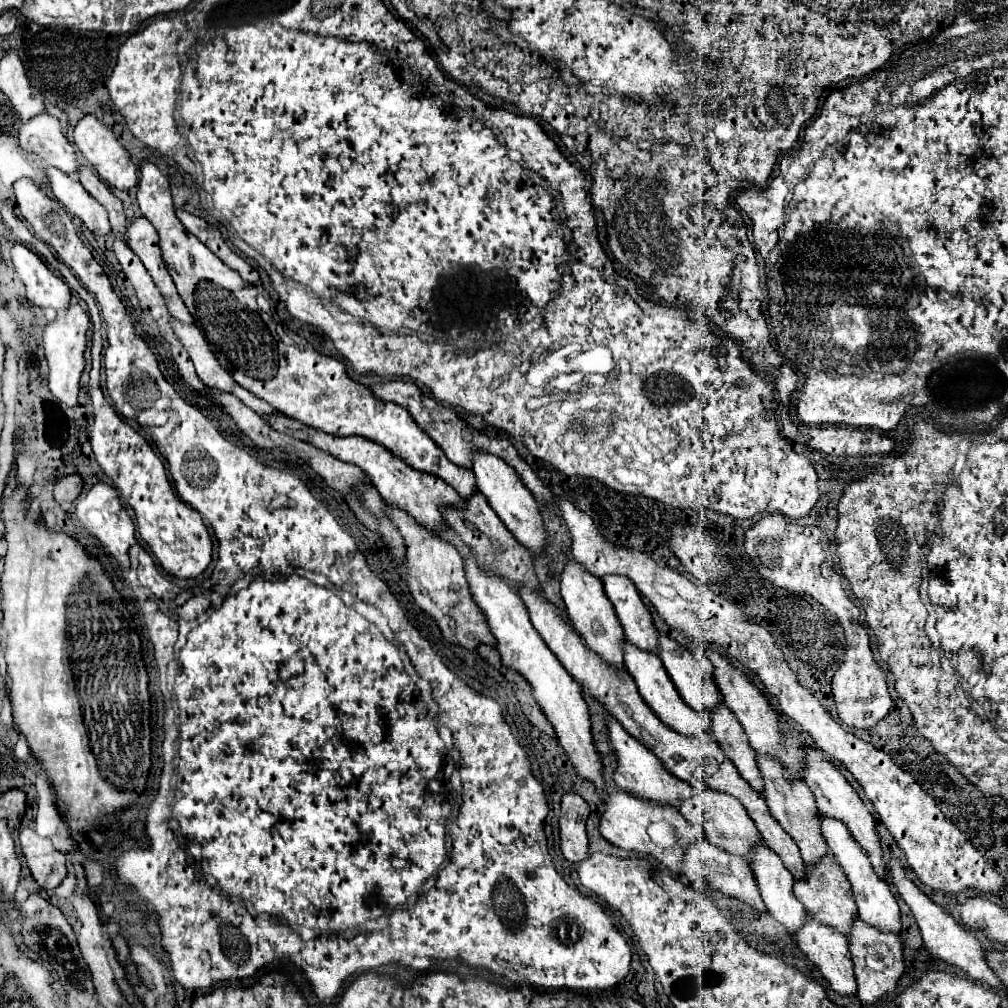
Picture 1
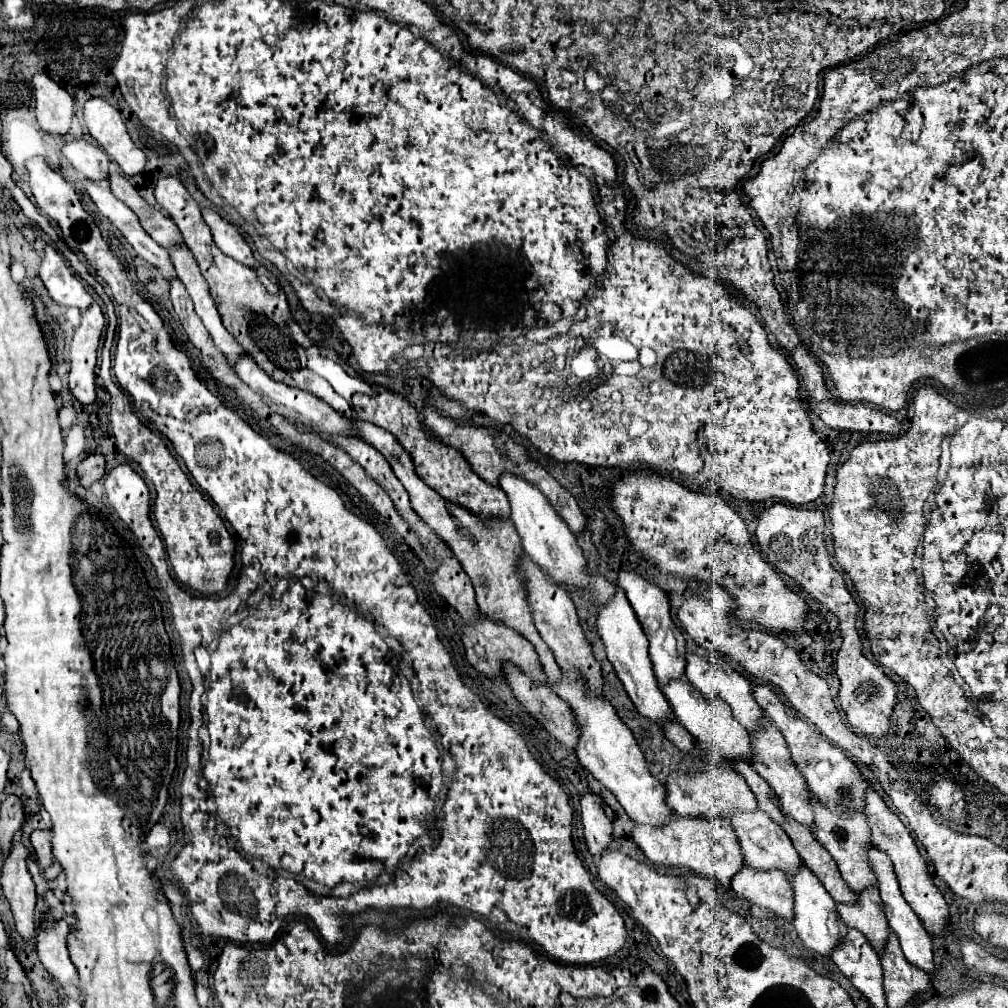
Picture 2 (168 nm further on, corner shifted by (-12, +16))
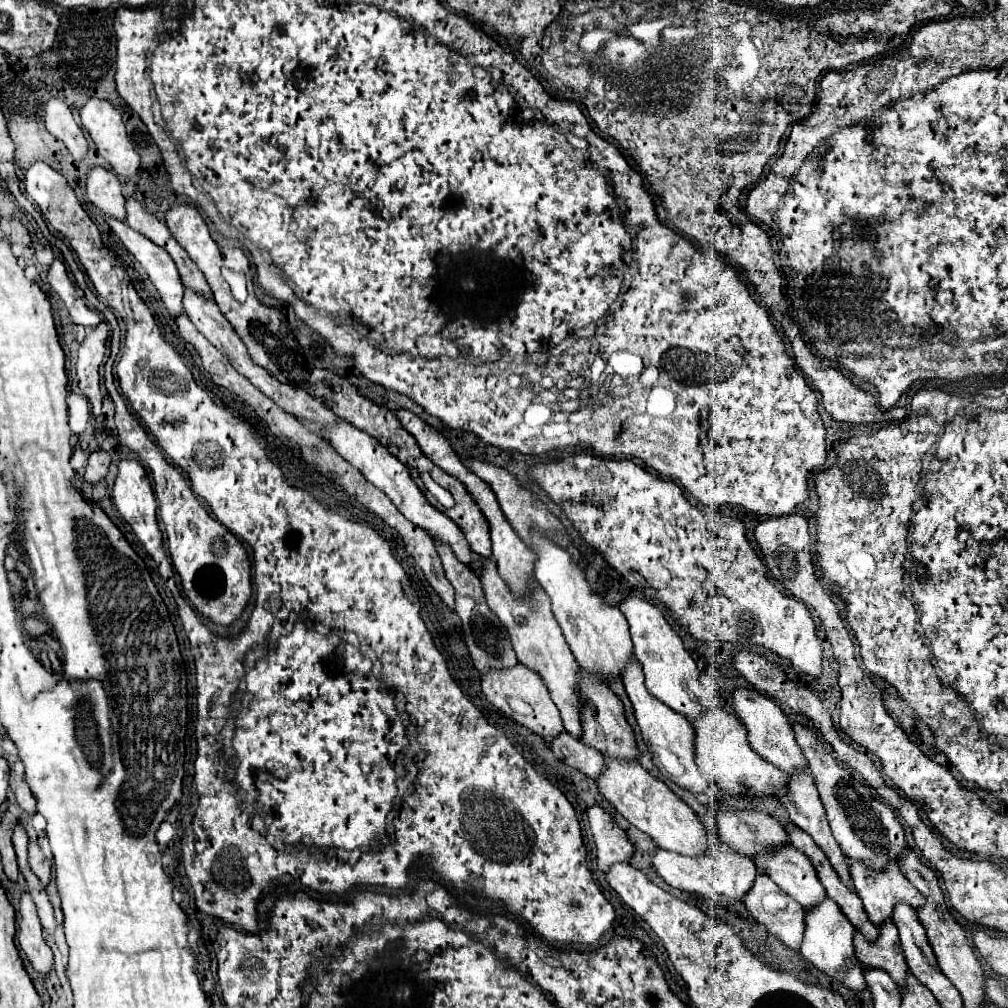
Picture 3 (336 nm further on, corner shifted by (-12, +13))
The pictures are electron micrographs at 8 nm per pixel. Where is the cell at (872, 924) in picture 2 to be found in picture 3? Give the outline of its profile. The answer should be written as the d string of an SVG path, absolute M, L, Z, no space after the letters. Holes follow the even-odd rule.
M884 919L884 923L880 923L876 941L868 941L856 929L854 947L856 947L856 957L864 967L884 969L898 985L904 985L908 965L906 965L906 959L902 955L898 929L892 923L892 919Z

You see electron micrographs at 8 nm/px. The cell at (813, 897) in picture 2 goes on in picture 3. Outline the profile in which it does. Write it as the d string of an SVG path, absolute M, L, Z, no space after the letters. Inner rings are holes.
M824 897L818 905L806 911L806 931L804 931L800 953L804 955L806 961L810 961L814 967L824 971L826 975L838 979L850 989L860 991L866 985L864 985L862 967L854 955L852 935L854 935L852 923L846 919L846 915L840 911L840 907L830 897Z

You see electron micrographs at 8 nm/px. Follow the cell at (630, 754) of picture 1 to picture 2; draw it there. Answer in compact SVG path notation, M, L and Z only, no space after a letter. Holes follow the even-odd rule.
M712 770L710 774L670 774L666 780L666 800L678 816L730 818L736 812L754 812L758 802L746 780L732 770Z

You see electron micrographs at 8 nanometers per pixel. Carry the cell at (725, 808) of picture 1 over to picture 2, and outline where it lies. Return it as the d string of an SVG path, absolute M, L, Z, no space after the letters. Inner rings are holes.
M754 812L752 816L734 816L732 818L732 826L736 830L740 848L744 852L744 860L750 868L756 870L782 870L784 874L788 874L788 878L794 878L802 866L802 858L796 852L796 848L792 846L792 840L786 836L786 832L774 822L770 820L770 816L766 816L764 812Z

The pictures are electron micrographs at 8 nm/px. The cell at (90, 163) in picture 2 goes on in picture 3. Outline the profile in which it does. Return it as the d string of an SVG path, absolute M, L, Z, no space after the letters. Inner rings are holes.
M88 165L86 169L86 191L88 199L100 207L106 215L116 219L126 219L124 195L120 191L118 177L102 165Z

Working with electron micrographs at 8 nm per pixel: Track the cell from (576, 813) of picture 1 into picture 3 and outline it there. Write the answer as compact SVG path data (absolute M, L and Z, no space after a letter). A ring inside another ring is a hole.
M598 805L588 809L590 831L594 835L596 853L598 853L598 869L608 871L612 863L628 861L634 853L624 829L616 825L616 821Z

